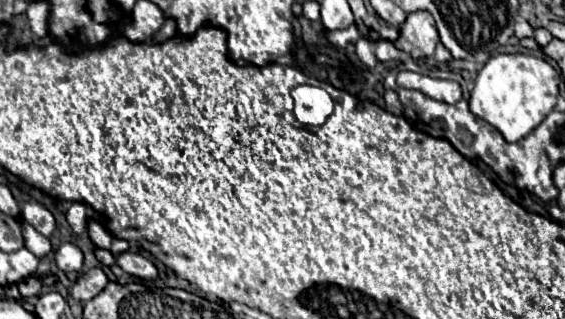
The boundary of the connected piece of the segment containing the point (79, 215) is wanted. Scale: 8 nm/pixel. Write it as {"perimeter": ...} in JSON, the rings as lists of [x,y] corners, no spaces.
{"perimeter":[[[79,201],[71,203],[71,207],[67,211],[67,221],[75,233],[83,233],[85,223],[87,223],[87,205],[79,203]]]}

